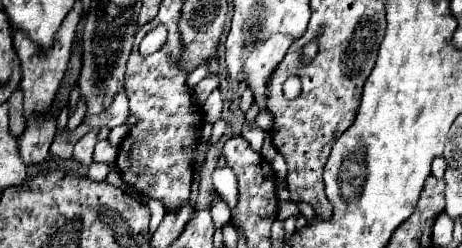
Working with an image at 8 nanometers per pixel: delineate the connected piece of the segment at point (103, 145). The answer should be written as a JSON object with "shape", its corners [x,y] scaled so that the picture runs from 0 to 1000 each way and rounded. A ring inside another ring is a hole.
{"shape":[[[221,565],[208,581],[208,613],[203,613],[203,645],[208,653],[247,653],[251,645],[251,597],[234,581],[234,565]]]}

